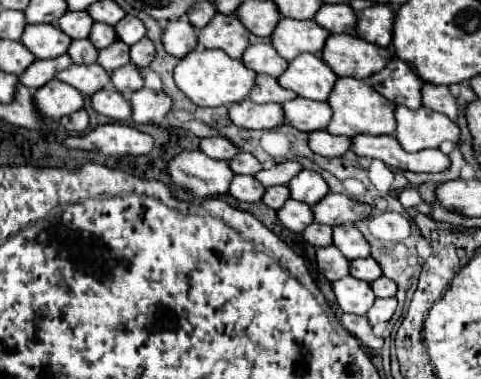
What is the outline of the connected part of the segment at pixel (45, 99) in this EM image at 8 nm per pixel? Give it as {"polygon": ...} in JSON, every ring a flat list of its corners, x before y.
{"polygon":[[55,78,35,90,35,104,45,118,61,118,83,108,83,94]]}

